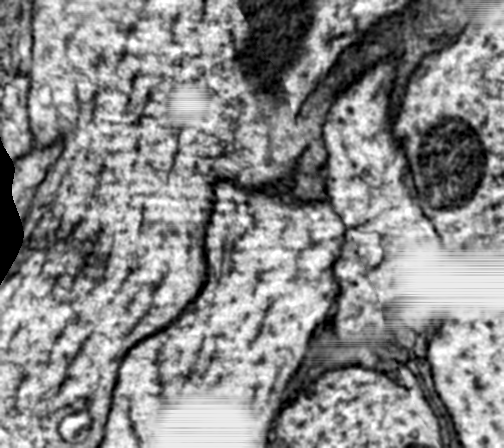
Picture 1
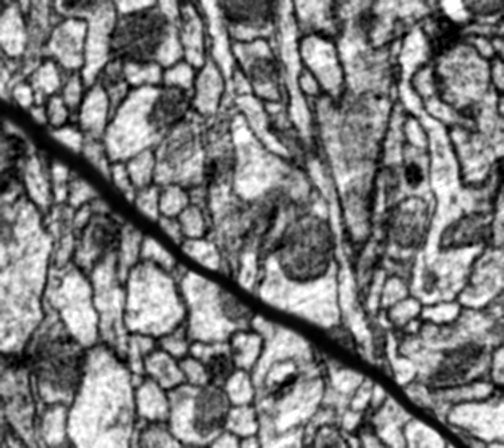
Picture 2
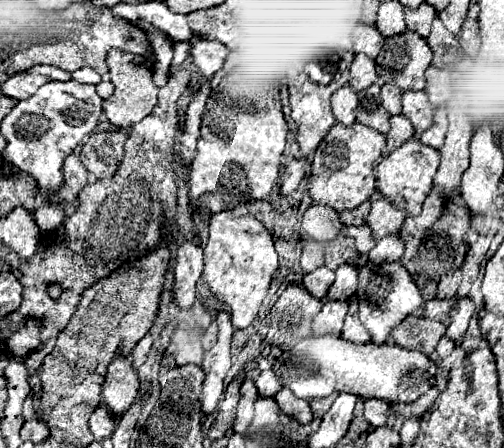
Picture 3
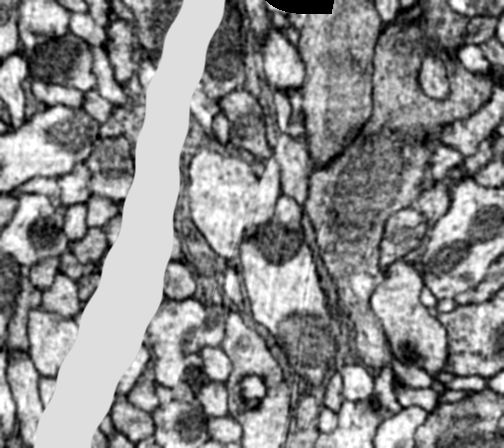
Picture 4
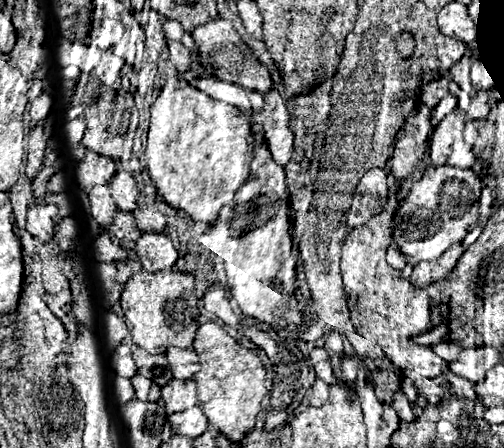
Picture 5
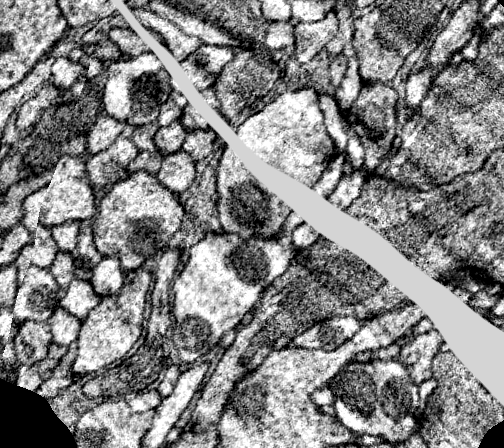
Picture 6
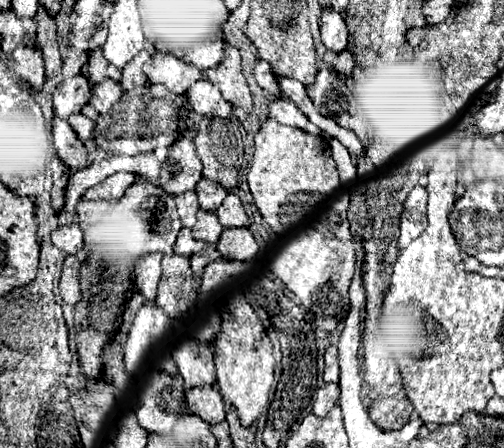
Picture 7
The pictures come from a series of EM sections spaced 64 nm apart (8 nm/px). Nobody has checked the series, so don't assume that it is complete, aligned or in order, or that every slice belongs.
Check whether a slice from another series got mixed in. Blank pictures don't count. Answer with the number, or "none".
1

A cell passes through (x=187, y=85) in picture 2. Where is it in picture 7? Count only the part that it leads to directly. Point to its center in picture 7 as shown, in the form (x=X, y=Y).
(x=205, y=97)

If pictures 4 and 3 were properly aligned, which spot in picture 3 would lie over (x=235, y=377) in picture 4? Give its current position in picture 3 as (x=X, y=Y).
(x=332, y=84)

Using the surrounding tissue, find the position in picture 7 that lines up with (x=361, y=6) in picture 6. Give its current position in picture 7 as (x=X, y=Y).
(x=239, y=18)

